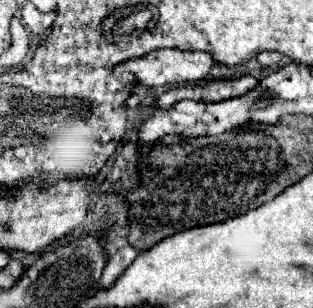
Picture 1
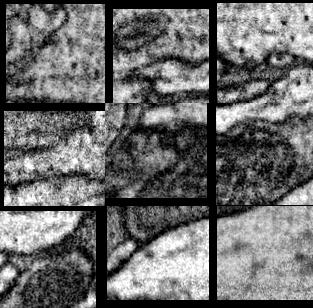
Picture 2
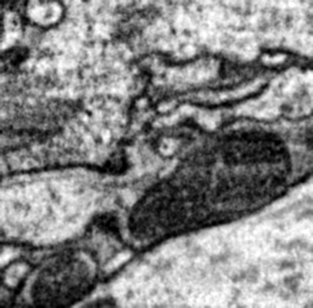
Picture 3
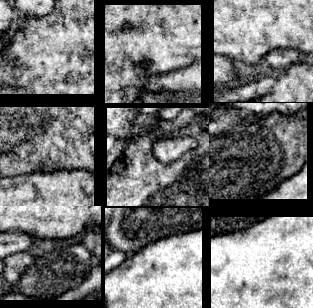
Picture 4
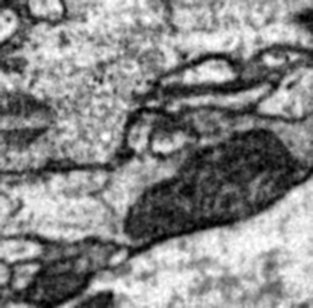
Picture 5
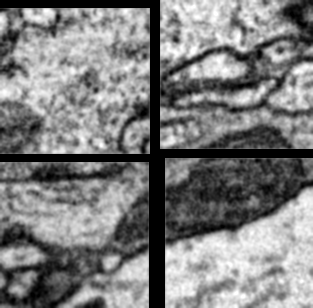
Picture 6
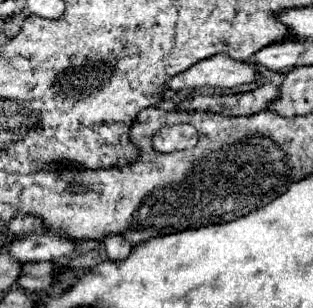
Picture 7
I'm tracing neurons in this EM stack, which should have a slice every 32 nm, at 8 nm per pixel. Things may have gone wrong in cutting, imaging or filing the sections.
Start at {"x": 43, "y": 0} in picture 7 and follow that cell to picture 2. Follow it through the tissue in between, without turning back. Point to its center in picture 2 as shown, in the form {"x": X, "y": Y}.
{"x": 44, "y": 22}

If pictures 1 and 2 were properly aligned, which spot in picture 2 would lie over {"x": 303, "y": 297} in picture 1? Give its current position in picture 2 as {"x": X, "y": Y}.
{"x": 311, "y": 289}

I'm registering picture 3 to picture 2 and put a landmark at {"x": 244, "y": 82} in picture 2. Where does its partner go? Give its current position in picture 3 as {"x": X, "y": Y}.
{"x": 236, "y": 80}

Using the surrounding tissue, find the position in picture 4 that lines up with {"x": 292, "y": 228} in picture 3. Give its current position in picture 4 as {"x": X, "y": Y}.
{"x": 294, "y": 239}

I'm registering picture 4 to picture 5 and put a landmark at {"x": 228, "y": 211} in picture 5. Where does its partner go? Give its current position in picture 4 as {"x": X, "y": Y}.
{"x": 230, "y": 222}

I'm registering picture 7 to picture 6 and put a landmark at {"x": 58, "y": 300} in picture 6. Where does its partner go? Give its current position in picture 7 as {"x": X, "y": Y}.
{"x": 66, "y": 292}

